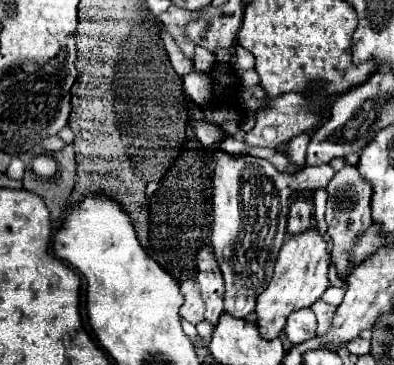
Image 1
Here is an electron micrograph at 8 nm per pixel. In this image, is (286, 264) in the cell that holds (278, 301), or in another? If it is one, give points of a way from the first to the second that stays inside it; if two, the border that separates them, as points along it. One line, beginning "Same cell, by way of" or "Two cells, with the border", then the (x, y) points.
Same cell, by way of (296, 277)

